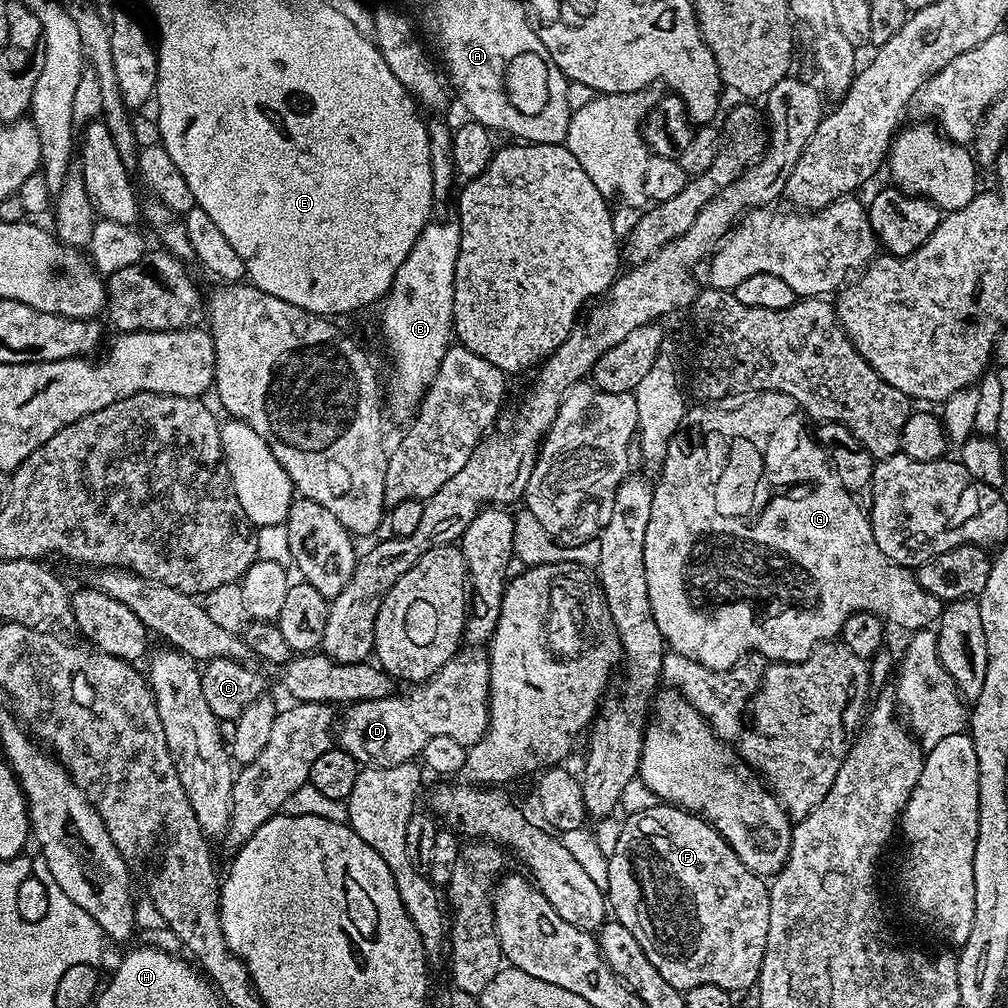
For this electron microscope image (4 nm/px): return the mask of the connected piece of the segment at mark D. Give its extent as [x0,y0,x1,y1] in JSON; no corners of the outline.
[338,646,490,768]

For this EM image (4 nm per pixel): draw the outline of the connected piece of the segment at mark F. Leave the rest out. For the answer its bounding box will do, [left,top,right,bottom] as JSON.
[606,802,770,994]

